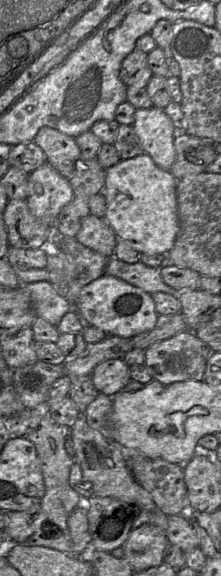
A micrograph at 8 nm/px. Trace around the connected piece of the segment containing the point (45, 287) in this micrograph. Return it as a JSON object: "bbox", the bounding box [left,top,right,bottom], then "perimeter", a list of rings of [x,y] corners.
{"bbox":[24,281,73,327],"perimeter":[[[47,281],[24,284],[28,290],[36,315],[57,327],[62,317],[73,309],[72,302],[62,296],[59,291]]]}

